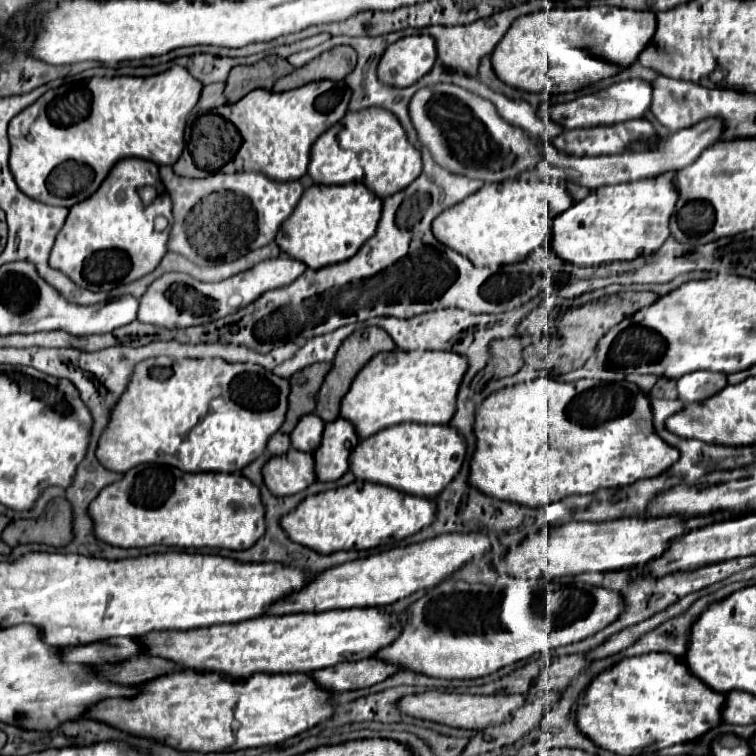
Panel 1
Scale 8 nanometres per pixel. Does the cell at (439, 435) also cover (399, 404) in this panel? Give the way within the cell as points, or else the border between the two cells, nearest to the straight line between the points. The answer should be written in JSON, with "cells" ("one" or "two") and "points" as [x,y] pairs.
{"cells":"two","points":[[360,440],[374,436],[383,428],[390,428],[405,422],[448,425]]}

